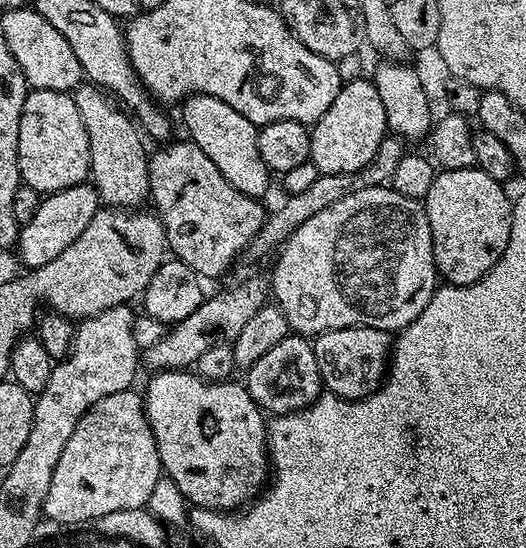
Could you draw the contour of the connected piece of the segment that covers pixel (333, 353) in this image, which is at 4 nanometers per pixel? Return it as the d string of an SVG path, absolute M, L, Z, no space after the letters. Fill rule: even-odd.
M339 328L319 333L312 340L312 349L314 358L318 358L321 385L333 396L361 400L383 385L393 347L393 337L377 328Z

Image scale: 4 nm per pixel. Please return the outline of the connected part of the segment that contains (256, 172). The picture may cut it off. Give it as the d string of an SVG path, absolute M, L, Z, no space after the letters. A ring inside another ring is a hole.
M189 96L183 101L182 108L187 139L196 144L214 166L218 166L222 178L242 194L264 198L274 176L268 171L266 162L262 162L262 154L258 154L257 125L252 124L250 118L242 118L234 106L226 106L226 102L213 96Z

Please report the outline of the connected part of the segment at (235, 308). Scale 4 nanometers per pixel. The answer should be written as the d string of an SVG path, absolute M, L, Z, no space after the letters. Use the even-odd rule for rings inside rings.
M267 275L248 276L241 284L236 284L217 296L209 295L198 306L198 310L190 314L190 318L171 325L158 343L143 349L143 367L152 368L151 370L191 369L198 362L198 358L202 358L202 354L210 350L210 346L219 343L232 345L238 334L242 334L246 322L250 322L250 318L254 318L254 314L258 314L258 310L269 303L269 300L270 280Z

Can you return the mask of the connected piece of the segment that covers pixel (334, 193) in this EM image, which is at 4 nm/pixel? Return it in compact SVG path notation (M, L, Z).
M389 134L378 146L376 159L366 166L362 166L362 170L354 170L350 174L318 175L306 190L289 195L281 208L276 208L273 212L271 209L265 215L263 226L258 230L258 234L254 234L254 238L248 244L247 255L250 254L254 259L260 260L271 248L273 250L279 249L287 240L288 235L298 226L302 226L302 222L306 222L306 218L314 218L314 214L318 214L318 210L326 210L326 206L346 198L346 194L358 194L358 190L385 187L391 181L394 170L398 170L398 162L402 162L405 154L405 141L401 140L399 136Z

